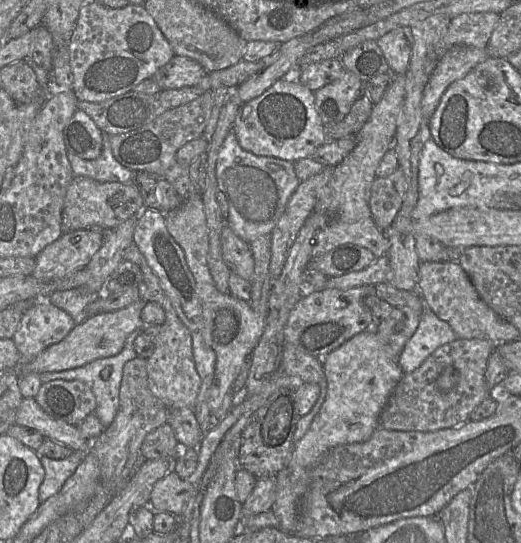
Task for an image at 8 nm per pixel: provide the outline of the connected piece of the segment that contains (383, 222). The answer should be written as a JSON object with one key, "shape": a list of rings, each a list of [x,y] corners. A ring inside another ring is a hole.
{"shape":[[[401,169],[387,177],[376,177],[371,186],[369,208],[381,231],[386,231],[398,214],[406,192],[406,179]]]}

